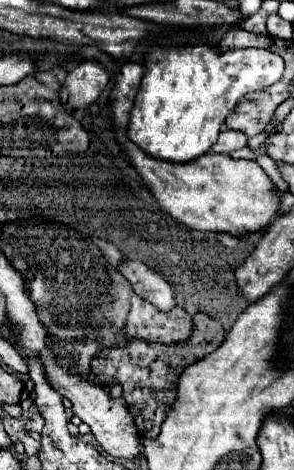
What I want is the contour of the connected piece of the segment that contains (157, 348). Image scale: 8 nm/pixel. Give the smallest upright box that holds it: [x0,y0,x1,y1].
[92,314,224,438]

